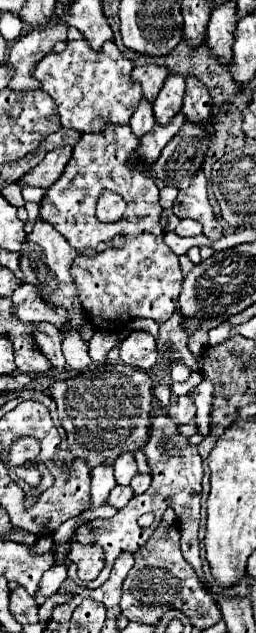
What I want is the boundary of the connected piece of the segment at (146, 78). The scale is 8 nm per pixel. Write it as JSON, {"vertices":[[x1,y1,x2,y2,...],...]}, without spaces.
{"vertices":[[144,64,144,66,136,66,132,70,132,80,142,84,142,92,144,98,148,98,150,102,154,102,154,98,158,96,162,82,168,76,168,66,156,66,156,64]]}

